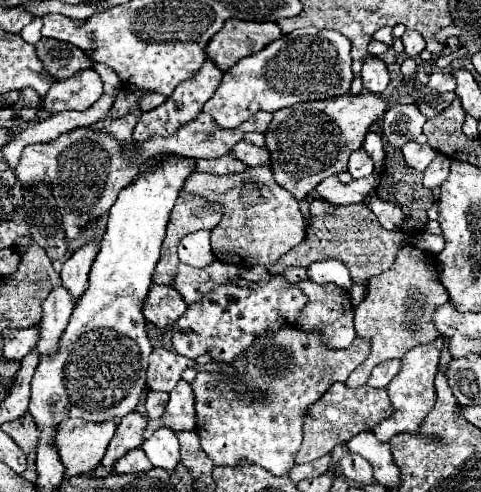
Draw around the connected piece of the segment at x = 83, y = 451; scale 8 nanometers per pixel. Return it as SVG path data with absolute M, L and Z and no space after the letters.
M75 418L75 420L61 422L55 430L55 448L57 448L59 460L65 468L65 476L79 476L79 474L93 472L101 464L105 450L115 434L115 428L117 428L117 420L107 420L107 422L95 424L95 422L83 422L83 420Z

